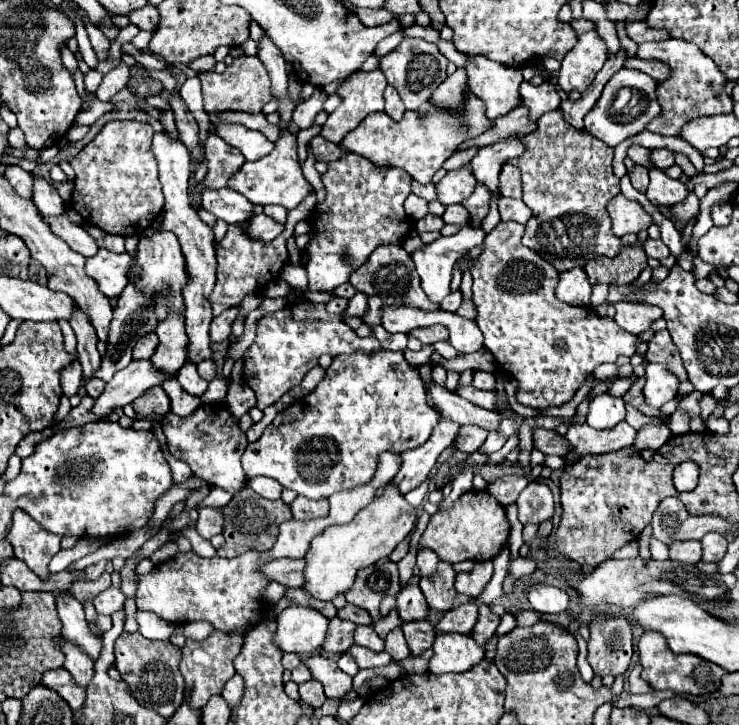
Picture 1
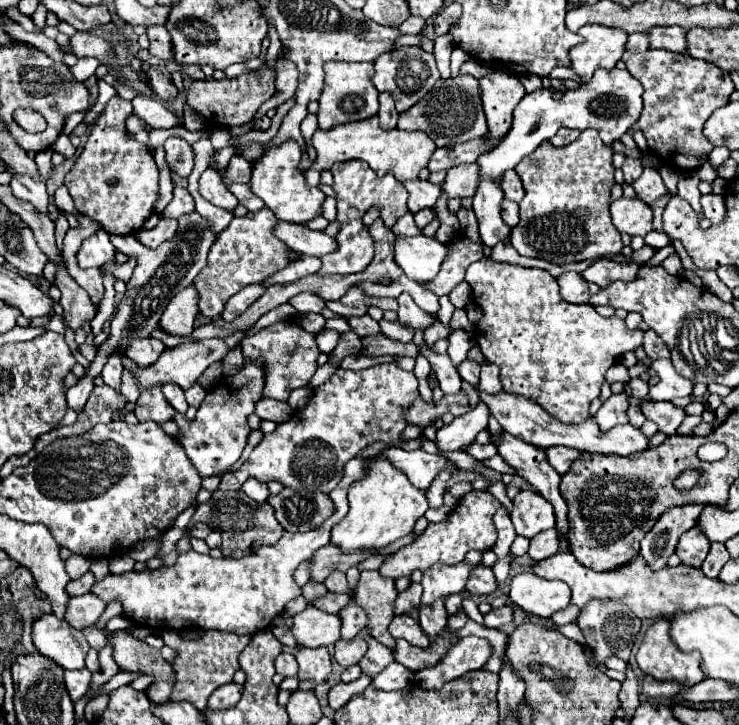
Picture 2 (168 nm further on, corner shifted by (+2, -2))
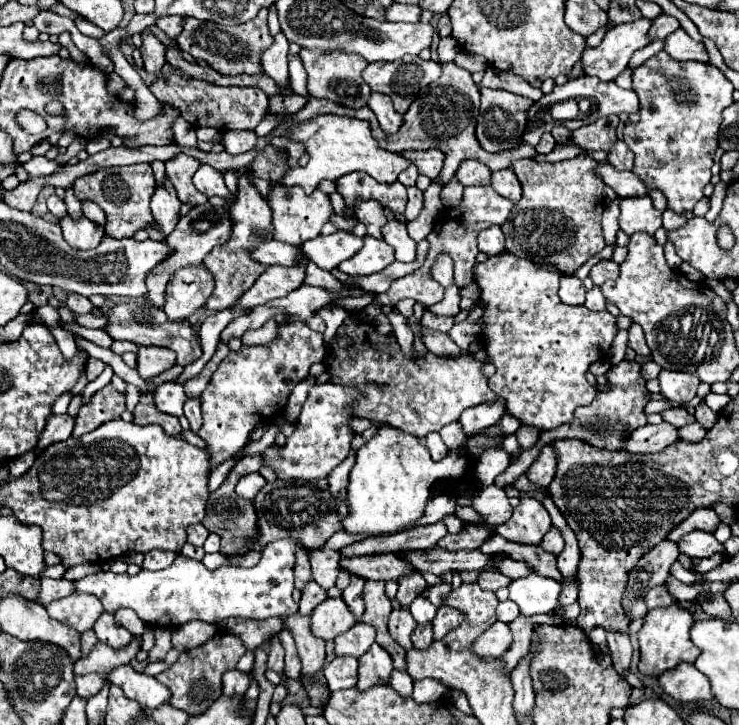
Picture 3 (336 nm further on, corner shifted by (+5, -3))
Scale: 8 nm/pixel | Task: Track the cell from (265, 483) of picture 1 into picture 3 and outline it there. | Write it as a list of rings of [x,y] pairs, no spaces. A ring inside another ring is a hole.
[[[250,473],[250,475],[244,475],[236,483],[236,493],[238,493],[238,497],[254,499],[262,491],[264,485],[266,485],[266,481],[264,481],[264,477],[260,473]]]

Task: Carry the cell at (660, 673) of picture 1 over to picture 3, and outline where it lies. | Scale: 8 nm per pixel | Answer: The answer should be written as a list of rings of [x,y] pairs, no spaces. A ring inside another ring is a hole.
[[[674,605],[674,609],[652,609],[646,615],[646,623],[642,625],[640,633],[638,633],[638,641],[640,641],[640,663],[638,663],[638,671],[642,675],[662,675],[668,669],[674,669],[678,663],[694,663],[700,649],[692,643],[690,639],[690,625],[694,623],[692,613],[688,609],[678,609],[678,605]]]

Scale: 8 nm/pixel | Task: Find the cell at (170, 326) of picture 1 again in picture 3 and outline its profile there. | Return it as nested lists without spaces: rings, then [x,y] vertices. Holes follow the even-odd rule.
[[[188,265],[186,269],[178,269],[178,273],[174,273],[166,289],[164,313],[172,321],[188,319],[196,309],[204,307],[206,299],[212,295],[212,289],[214,279],[210,277],[204,265],[200,267]]]

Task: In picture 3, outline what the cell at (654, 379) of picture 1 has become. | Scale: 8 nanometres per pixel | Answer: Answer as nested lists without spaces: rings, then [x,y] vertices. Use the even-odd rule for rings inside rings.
[[[662,369],[658,379],[660,379],[662,395],[676,403],[690,401],[696,395],[696,387],[700,385],[698,377],[690,377],[690,373],[670,371],[670,369]]]

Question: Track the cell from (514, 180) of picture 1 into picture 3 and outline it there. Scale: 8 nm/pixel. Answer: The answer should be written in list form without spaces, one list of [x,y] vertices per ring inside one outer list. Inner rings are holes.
[[[502,169],[502,171],[492,173],[490,185],[496,189],[496,193],[500,193],[502,197],[506,197],[514,203],[518,203],[522,199],[522,187],[512,169]]]

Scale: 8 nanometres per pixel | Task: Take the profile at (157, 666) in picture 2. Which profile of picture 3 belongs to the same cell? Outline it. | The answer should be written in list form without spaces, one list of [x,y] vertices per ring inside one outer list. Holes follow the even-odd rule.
[[[106,611],[96,621],[94,633],[96,633],[98,641],[106,643],[112,649],[124,649],[130,643],[130,639],[132,639],[132,633],[126,631],[124,627],[118,627],[116,621],[114,621],[114,617],[110,613],[106,613]]]

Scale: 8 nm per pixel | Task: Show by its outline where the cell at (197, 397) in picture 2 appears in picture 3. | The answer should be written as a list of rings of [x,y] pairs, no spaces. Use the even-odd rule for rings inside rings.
[[[190,397],[186,399],[186,405],[184,405],[184,415],[188,417],[190,421],[190,429],[194,433],[198,433],[200,425],[202,425],[202,409],[200,409],[200,399],[196,397]]]

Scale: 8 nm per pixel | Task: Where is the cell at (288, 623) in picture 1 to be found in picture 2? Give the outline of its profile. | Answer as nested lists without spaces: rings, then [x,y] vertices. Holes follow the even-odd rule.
[[[307,606],[303,612],[293,616],[291,632],[297,638],[297,644],[301,646],[333,646],[341,638],[341,618],[337,614],[323,612],[315,606]]]

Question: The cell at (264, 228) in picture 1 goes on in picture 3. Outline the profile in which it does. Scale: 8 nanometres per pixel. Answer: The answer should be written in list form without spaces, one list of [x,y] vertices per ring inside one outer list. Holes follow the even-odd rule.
[[[336,231],[332,235],[318,235],[300,245],[304,255],[326,271],[338,267],[340,261],[350,259],[360,247],[362,247],[362,239],[346,231]]]

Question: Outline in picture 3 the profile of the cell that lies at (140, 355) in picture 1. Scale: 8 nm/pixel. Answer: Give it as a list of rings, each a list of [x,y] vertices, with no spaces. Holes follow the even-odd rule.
[[[138,345],[138,373],[142,379],[150,379],[166,369],[170,369],[176,359],[174,359],[174,351],[170,349],[162,349],[162,347],[146,347],[146,345]]]

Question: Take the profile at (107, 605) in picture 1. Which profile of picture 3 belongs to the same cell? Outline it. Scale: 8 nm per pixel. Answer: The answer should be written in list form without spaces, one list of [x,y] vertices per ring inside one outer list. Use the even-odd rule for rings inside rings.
[[[72,593],[70,597],[64,597],[64,599],[58,599],[46,605],[46,611],[56,621],[76,629],[78,633],[84,633],[94,627],[96,619],[102,615],[104,609],[98,597]]]

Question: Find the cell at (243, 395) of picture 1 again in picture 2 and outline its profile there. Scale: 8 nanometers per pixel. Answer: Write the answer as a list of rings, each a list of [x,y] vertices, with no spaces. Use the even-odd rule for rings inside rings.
[[[263,398],[261,402],[257,402],[257,408],[255,408],[255,414],[263,420],[273,420],[275,424],[281,424],[285,420],[289,420],[291,416],[291,408],[287,402],[277,402],[277,400],[271,400],[271,398]]]

